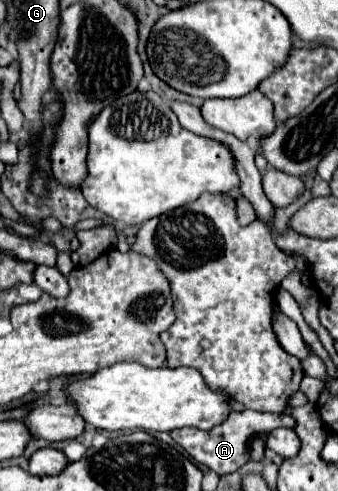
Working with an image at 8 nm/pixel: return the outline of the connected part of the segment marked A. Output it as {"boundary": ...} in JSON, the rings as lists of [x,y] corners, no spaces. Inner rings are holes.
{"boundary":[[[242,411],[242,413],[230,413],[230,417],[216,425],[210,431],[202,431],[202,429],[176,429],[172,431],[172,439],[182,445],[198,463],[206,465],[208,469],[216,471],[218,475],[228,475],[238,471],[246,461],[248,461],[248,453],[246,453],[246,445],[252,437],[260,435],[260,433],[268,433],[276,427],[294,427],[294,421],[288,413],[258,413],[258,411]]]}

